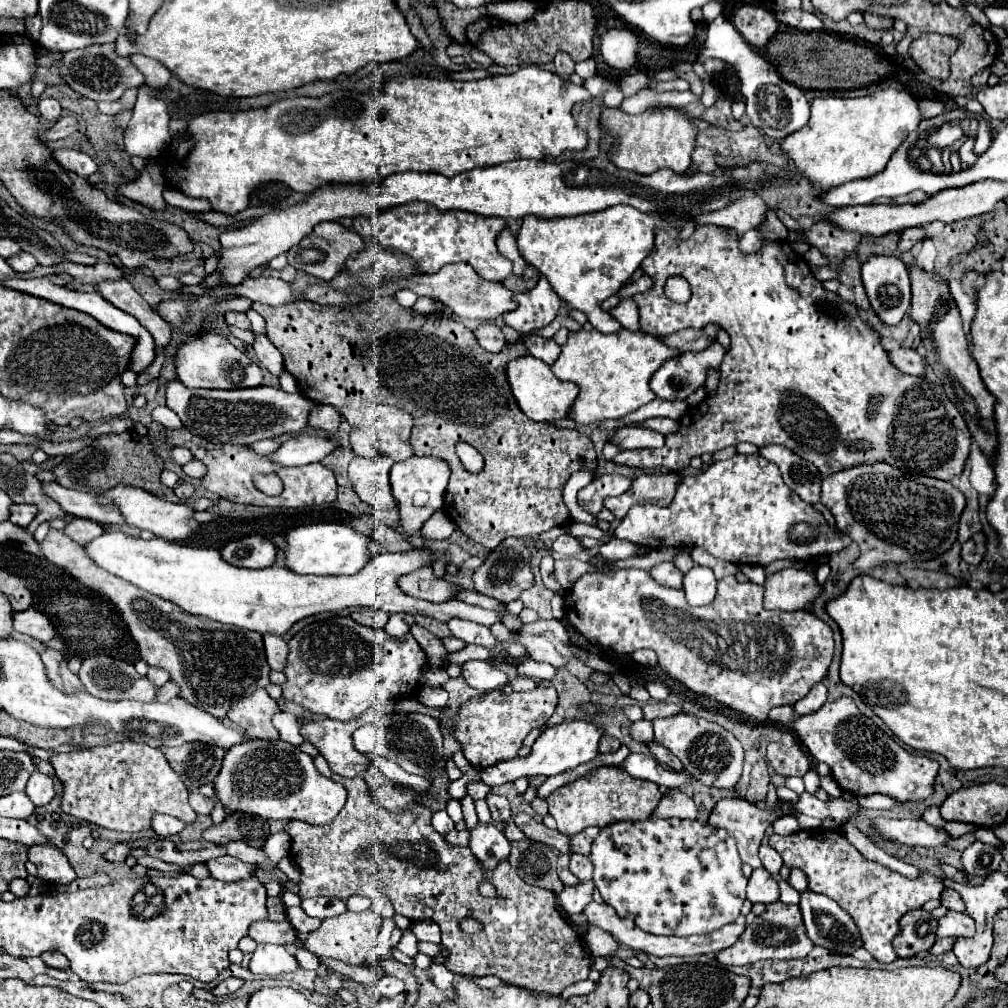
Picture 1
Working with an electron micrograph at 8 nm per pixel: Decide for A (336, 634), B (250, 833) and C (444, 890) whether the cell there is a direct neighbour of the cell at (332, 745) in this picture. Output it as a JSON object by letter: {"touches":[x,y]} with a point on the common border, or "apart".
{"A":{"touches":[361,715]},"B":"apart","C":{"touches":[336,772]}}

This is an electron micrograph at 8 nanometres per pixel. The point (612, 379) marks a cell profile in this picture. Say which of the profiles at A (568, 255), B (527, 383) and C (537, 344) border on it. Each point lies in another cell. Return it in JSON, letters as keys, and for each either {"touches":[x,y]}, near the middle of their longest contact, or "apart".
{"A":{"touches":[607,333]},"B":{"touches":[572,383]},"C":{"touches":[558,356]}}

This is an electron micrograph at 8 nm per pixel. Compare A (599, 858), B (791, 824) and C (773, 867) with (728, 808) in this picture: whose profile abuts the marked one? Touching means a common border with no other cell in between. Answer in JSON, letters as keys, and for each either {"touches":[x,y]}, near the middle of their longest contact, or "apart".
{"A":{"touches":[729,836]},"B":{"touches":[779,818]},"C":{"touches":[758,854]}}

